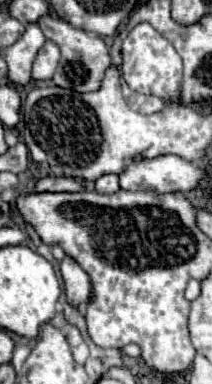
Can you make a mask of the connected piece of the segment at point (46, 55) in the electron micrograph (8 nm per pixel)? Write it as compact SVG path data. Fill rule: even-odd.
M46 41L46 45L38 51L38 57L36 57L36 61L34 61L32 79L34 79L34 81L52 79L52 75L54 75L54 71L56 71L56 65L58 65L58 59L60 59L58 47L56 47L52 41Z

